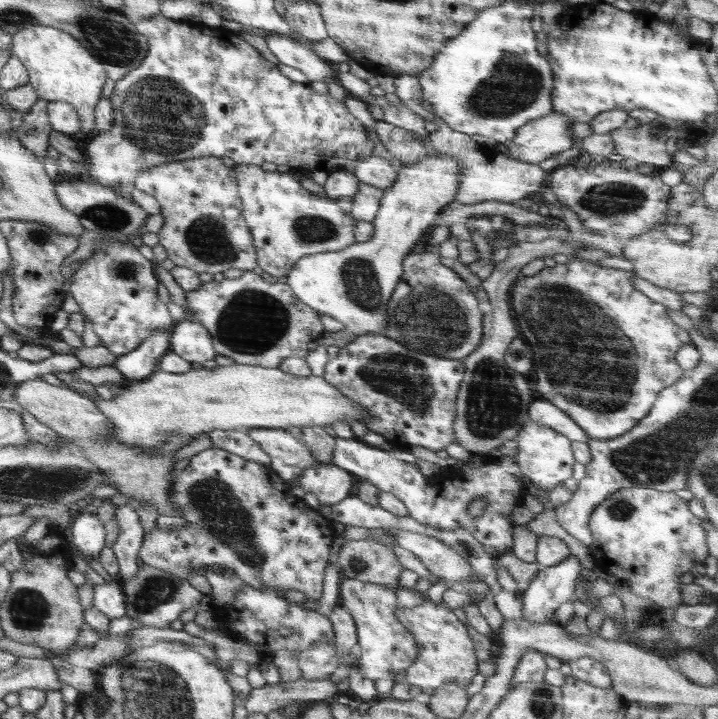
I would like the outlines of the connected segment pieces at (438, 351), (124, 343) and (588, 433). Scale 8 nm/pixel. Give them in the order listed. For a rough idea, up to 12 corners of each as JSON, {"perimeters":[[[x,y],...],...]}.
{"perimeters":[[[437,249],[407,255],[382,334],[461,360],[478,348],[474,290]],[[130,242],[82,260],[69,292],[118,357],[170,334],[154,261]],[[570,259],[509,301],[536,389],[626,435],[690,335],[633,271]]]}

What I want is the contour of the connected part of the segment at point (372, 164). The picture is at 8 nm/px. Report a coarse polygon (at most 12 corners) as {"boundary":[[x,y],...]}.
{"boundary":[[373,154],[351,169],[358,181],[381,189],[398,178],[387,159]]}

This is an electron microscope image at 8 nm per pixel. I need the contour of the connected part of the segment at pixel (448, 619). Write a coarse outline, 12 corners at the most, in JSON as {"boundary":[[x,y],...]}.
{"boundary":[[446,604],[398,607],[418,648],[404,682],[425,696],[466,689],[478,662],[466,626]]}

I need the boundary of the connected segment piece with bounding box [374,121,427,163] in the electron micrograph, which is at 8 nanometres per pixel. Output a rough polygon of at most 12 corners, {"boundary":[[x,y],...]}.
{"boundary":[[384,121],[374,129],[382,146],[402,163],[427,155],[412,131]]}

